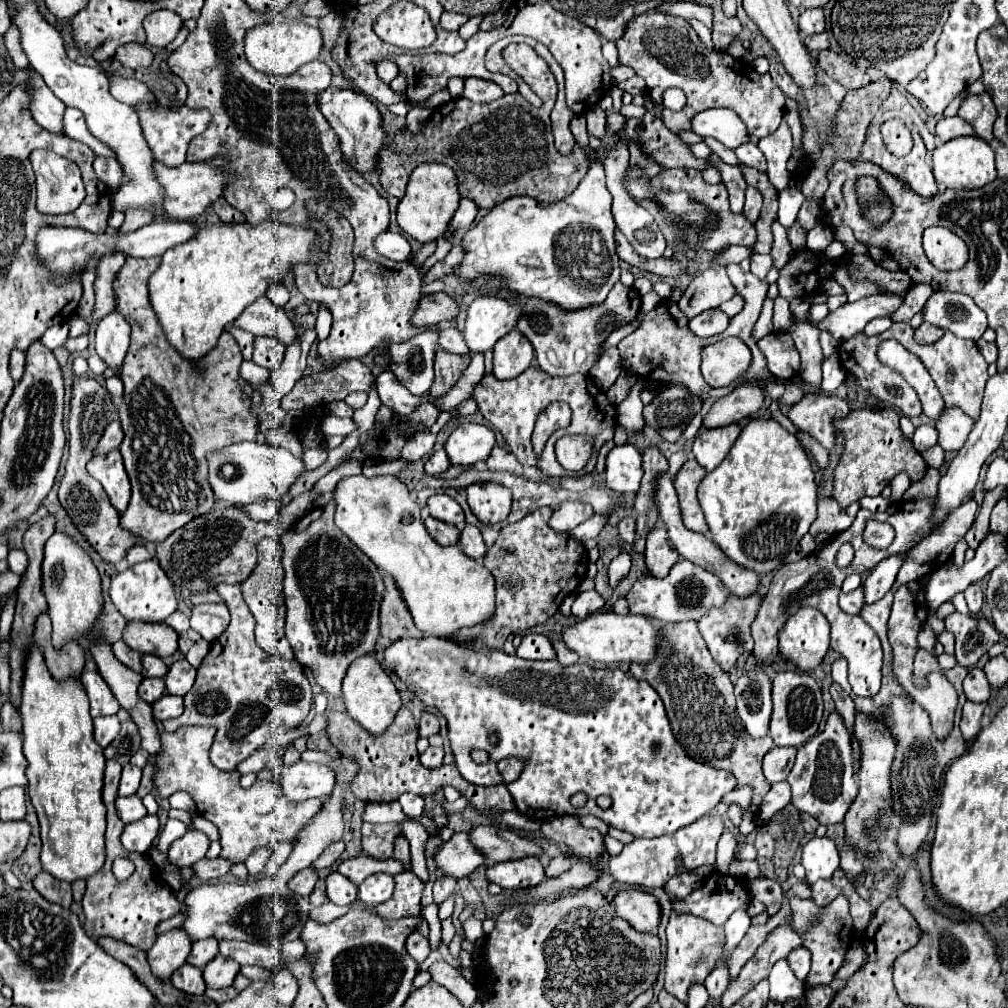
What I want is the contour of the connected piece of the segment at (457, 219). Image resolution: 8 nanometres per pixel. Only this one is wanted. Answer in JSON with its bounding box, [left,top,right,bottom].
[449,199,477,229]

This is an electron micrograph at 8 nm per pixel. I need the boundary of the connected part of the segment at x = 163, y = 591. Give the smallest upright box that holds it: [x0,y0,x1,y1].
[109,559,177,621]

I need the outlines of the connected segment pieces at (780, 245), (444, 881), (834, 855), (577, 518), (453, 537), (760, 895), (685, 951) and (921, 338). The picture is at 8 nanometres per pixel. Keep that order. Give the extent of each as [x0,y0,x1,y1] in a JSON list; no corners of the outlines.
[[771,220,794,271],[433,875,457,903],[801,837,839,883],[553,501,593,533],[425,517,461,545],[749,879,783,915],[665,913,723,1003],[915,323,945,345]]

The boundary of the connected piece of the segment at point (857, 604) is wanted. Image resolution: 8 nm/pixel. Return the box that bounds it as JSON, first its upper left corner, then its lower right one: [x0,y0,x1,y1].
[839,585,865,615]

